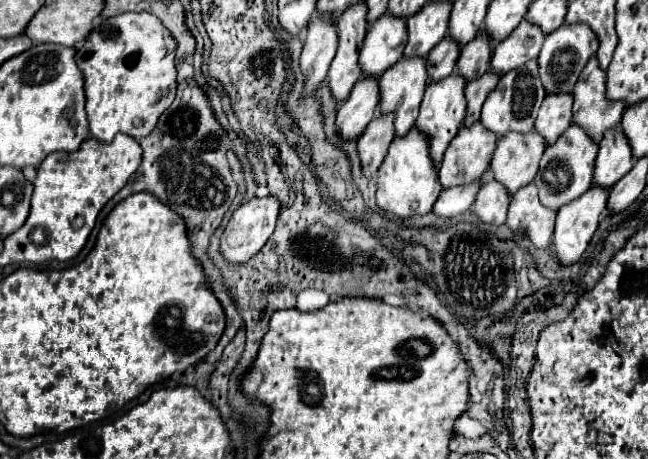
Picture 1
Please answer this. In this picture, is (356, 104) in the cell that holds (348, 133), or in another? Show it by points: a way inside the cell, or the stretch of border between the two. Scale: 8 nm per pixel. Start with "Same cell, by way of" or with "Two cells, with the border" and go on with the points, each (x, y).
Same cell, by way of (348, 117)

